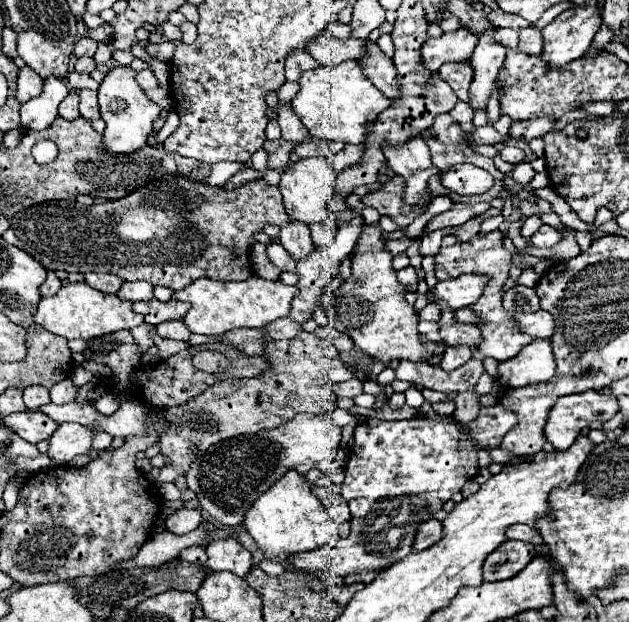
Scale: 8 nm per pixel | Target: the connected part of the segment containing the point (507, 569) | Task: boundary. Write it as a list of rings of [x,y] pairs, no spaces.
[[[507,539],[505,545],[497,547],[483,565],[485,581],[503,581],[515,577],[537,553],[537,547],[525,541]]]

